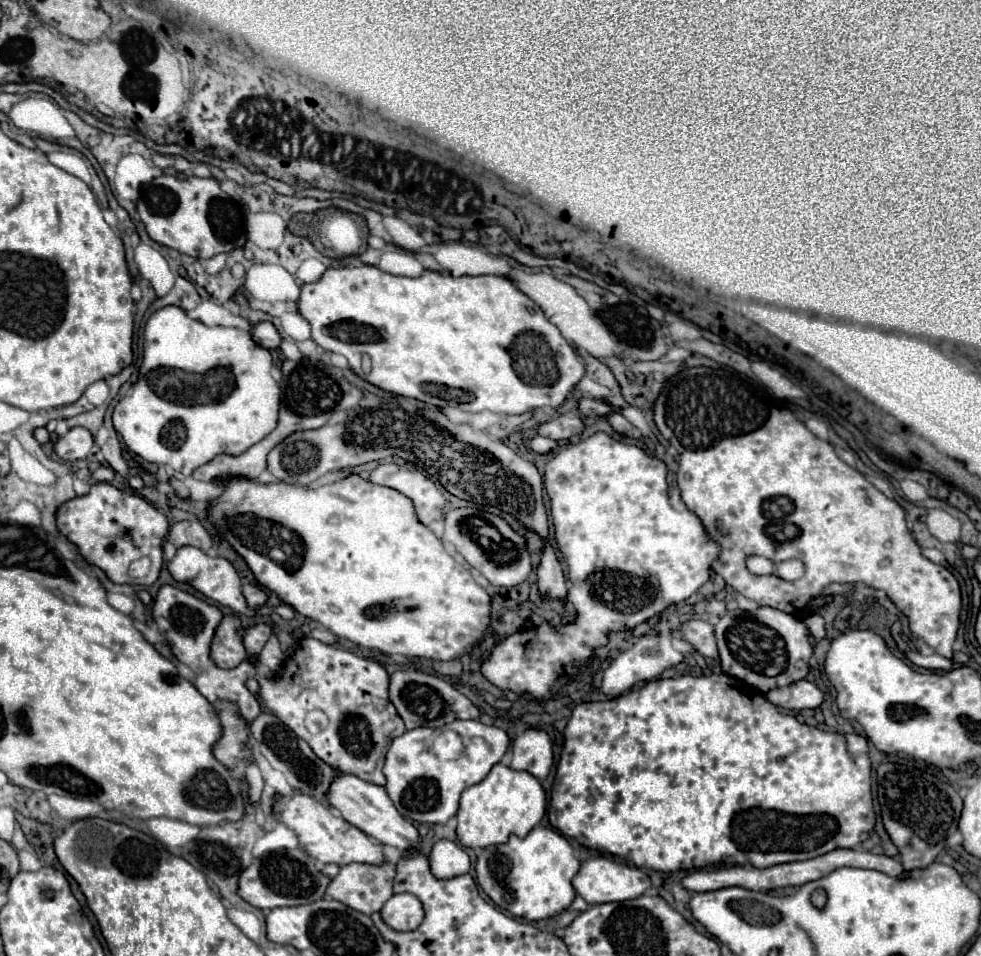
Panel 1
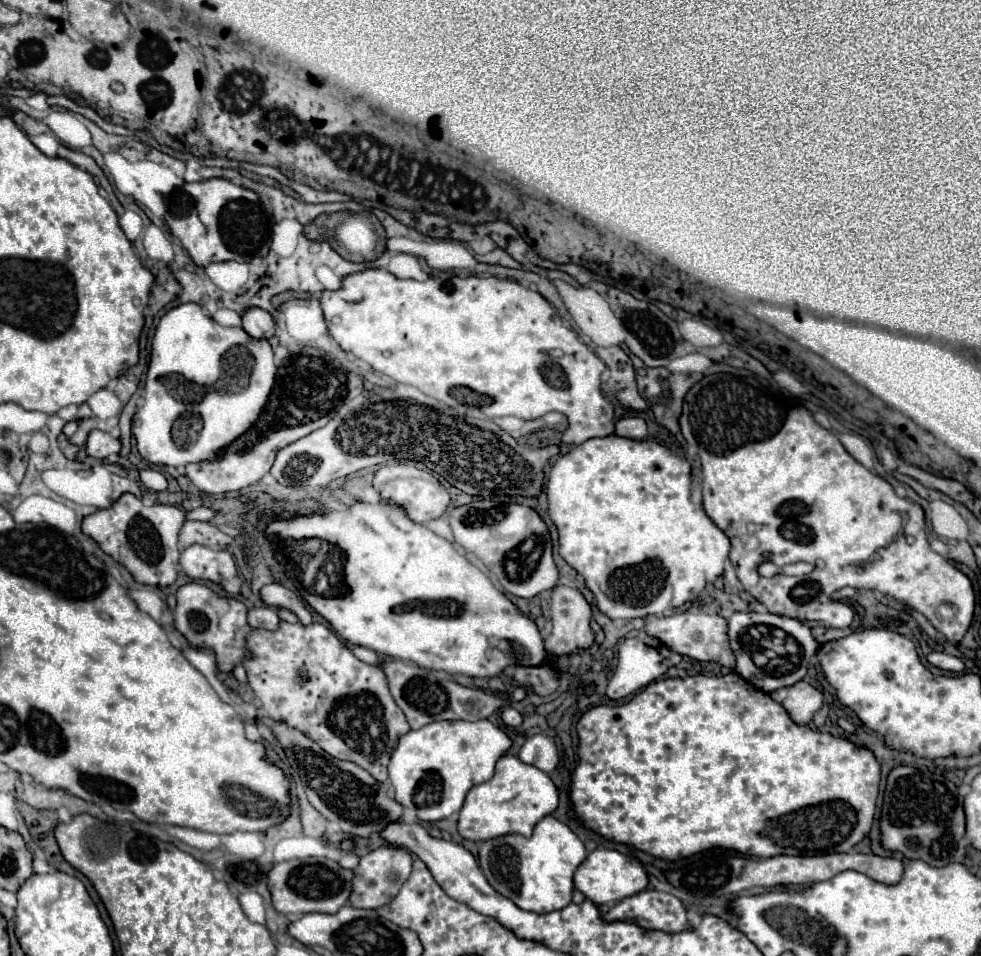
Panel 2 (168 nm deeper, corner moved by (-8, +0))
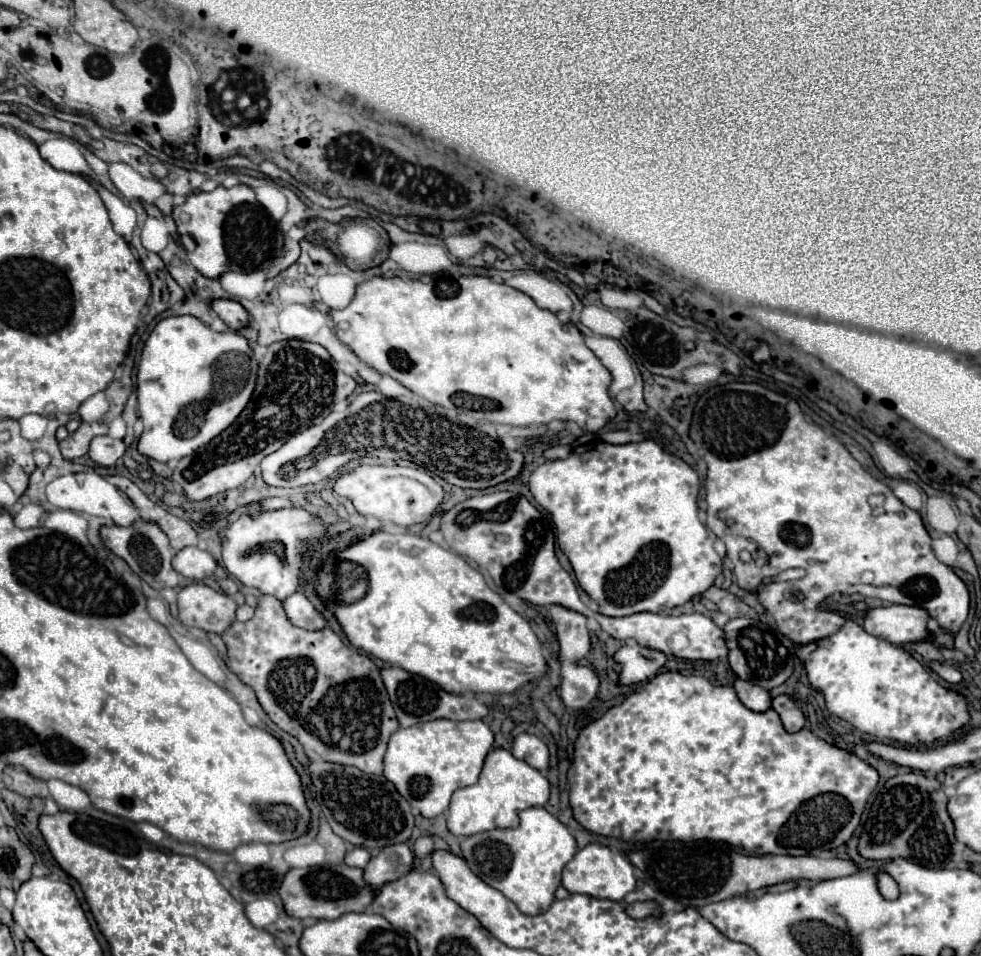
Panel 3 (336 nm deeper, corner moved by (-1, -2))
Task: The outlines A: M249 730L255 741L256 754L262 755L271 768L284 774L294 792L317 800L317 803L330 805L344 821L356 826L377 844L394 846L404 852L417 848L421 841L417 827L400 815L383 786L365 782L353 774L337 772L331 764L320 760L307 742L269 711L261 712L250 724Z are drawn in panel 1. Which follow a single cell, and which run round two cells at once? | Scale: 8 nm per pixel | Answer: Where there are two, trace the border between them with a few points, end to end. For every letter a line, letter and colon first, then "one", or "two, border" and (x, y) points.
A: two, border (338, 772), (337, 777), (329, 788), (329, 795), (326, 799), (329, 804)

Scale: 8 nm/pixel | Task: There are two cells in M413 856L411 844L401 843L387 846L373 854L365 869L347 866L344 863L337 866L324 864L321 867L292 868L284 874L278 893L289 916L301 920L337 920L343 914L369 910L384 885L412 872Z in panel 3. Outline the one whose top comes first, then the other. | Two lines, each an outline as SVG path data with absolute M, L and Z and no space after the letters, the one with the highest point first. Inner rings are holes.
M409 843L394 844L373 854L364 869L367 884L382 888L412 872L414 853Z
M341 863L337 866L324 864L321 867L292 868L284 874L278 893L289 916L301 920L319 918L320 921L337 920L348 913L366 912L377 899L380 889L367 884L364 869Z

